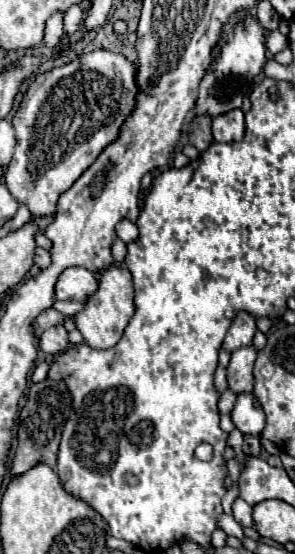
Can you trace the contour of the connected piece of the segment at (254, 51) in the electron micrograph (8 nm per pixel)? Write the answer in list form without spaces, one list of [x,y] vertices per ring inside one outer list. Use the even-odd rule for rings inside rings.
[[[246,16],[234,30],[234,38],[226,42],[220,50],[220,54],[210,64],[206,76],[200,84],[200,94],[196,100],[194,114],[210,114],[218,116],[228,110],[240,108],[242,98],[250,92],[256,76],[262,72],[262,66],[266,62],[266,46],[264,46],[264,30],[258,24],[256,18]]]

